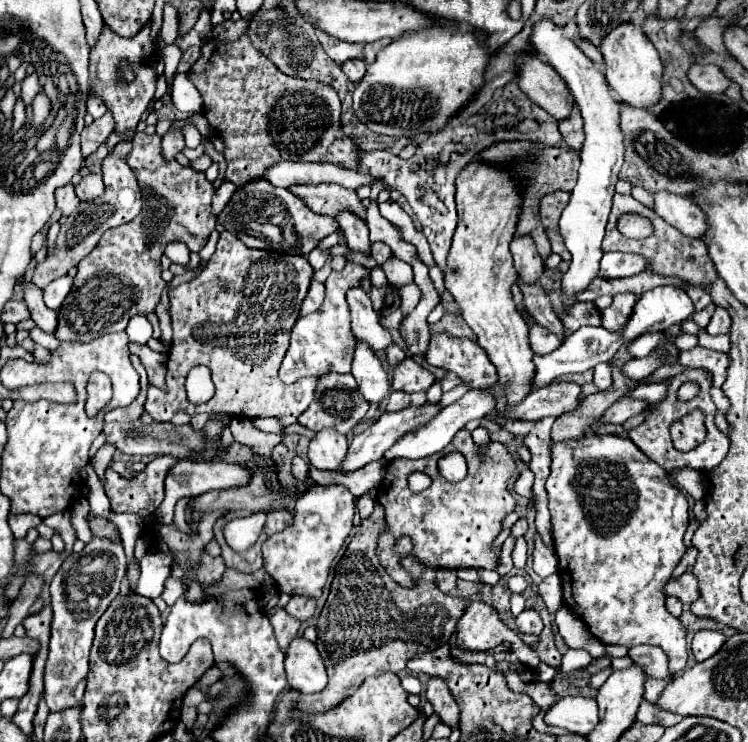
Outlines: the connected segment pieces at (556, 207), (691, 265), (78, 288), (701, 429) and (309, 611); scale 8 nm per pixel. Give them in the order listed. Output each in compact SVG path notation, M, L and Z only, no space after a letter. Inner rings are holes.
M554 192L554 194L548 194L540 200L540 222L544 226L544 232L548 234L548 240L552 244L552 252L560 254L562 260L570 260L570 252L568 248L564 246L564 240L562 236L558 234L558 218L568 202L568 194L564 192Z
M614 194L614 206L612 206L612 212L610 212L608 223L606 226L605 237L602 242L602 250L606 252L632 252L632 254L640 254L648 260L648 272L656 272L660 276L676 276L678 280L684 280L688 286L688 296L692 298L694 306L696 306L696 312L706 308L708 304L712 304L712 296L708 296L708 292L704 292L704 288L708 288L708 284L712 284L712 280L718 278L718 272L714 268L714 262L710 260L708 256L708 250L704 246L702 240L692 240L688 236L684 236L680 230L672 228L666 220L660 220L660 216L644 206L644 204L638 204L638 200L634 200L630 194ZM624 212L640 212L642 216L650 218L652 224L654 224L654 232L650 238L644 238L644 240L630 240L626 236L622 236L618 230L616 230L616 216L624 214Z
M136 134L134 142L132 142L132 152L128 156L128 164L132 166L132 170L136 172L138 184L142 188L142 196L144 196L144 208L142 214L128 222L122 224L118 228L110 228L108 232L104 232L104 236L100 238L98 246L78 264L78 274L74 278L74 288L70 292L70 296L64 300L60 314L58 314L58 330L56 330L56 338L58 340L68 340L68 342L88 342L88 340L96 340L104 334L110 332L120 332L126 328L128 320L136 314L150 314L158 306L162 291L166 282L161 277L160 259L164 246L168 242L184 242L190 252L200 252L204 248L204 244L208 242L210 232L216 228L216 216L212 214L212 196L216 192L214 184L206 180L204 172L198 172L194 168L184 168L180 166L176 160L174 162L164 162L162 154L160 154L160 136L158 134ZM98 276L114 276L114 280L120 286L112 284L112 290L96 290L96 278Z
M692 410L688 416L676 420L670 428L674 446L678 450L690 450L700 444L700 440L706 436L706 426L704 426L704 412Z
M292 596L290 602L286 604L288 614L292 614L298 620L308 620L314 614L316 608L316 600L312 600L310 596Z

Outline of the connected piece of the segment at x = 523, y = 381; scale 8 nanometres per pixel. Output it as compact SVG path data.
M470 162L466 164L464 170L458 172L456 176L456 208L458 208L458 228L454 232L452 248L448 254L448 266L444 268L444 280L446 280L446 290L454 296L458 308L464 314L464 320L468 326L474 330L478 344L486 350L490 362L498 370L498 380L506 382L510 386L508 402L516 404L520 402L528 392L532 392L532 374L534 374L534 364L532 356L534 352L530 350L528 344L528 324L522 318L522 314L516 310L516 304L512 300L510 288L516 284L518 274L512 266L512 254L508 250L512 242L512 234L518 222L518 212L520 212L520 190L514 180L506 172L500 172L492 166L480 164L480 162Z

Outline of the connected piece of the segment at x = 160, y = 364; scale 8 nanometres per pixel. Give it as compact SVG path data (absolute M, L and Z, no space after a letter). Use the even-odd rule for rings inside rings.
M130 344L132 354L140 356L146 372L148 372L148 380L154 386L164 386L164 376L166 376L166 354L154 352L148 346L140 346L140 344Z

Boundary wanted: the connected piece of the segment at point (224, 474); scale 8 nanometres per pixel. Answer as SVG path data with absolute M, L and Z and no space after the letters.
M180 460L178 464L172 466L172 472L168 472L166 476L166 498L160 504L160 508L156 510L156 516L160 522L172 522L172 512L174 506L180 498L194 498L200 496L208 490L220 490L220 488L232 488L232 486L242 486L250 480L250 474L244 466L238 464L214 464L214 462L188 462L188 460Z

